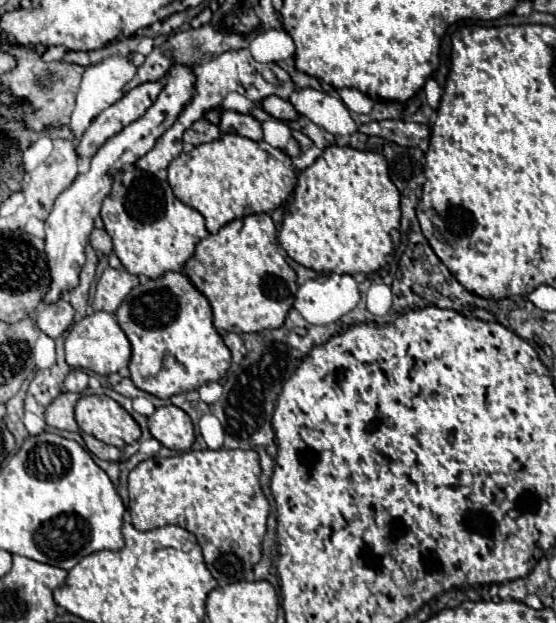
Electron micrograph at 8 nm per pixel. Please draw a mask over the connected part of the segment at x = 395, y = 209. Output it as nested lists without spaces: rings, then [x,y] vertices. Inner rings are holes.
[[[348,146],[324,148],[324,154],[298,174],[298,184],[278,232],[278,244],[294,262],[316,272],[368,274],[392,260],[396,246],[400,244],[400,194],[388,176],[384,156]]]

